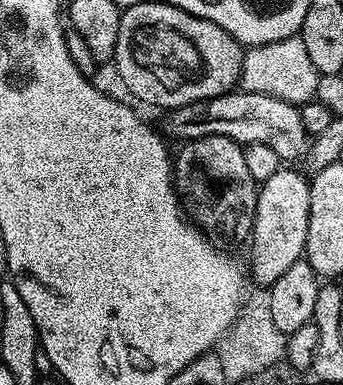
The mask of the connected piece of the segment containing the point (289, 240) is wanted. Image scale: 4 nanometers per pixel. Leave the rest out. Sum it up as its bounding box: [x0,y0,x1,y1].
[249,166,311,289]

